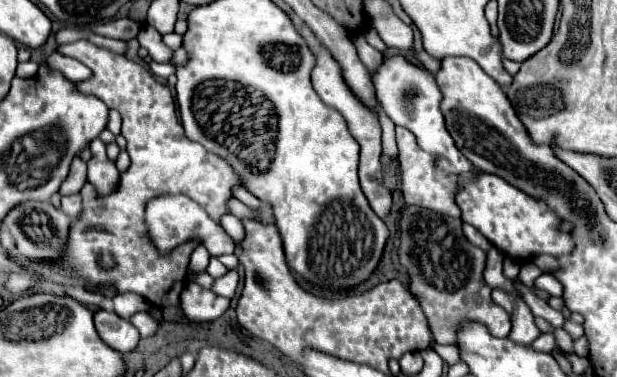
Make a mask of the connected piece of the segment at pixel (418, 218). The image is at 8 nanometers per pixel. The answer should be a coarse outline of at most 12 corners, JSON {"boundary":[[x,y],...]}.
{"boundary":[[408,206],[400,264],[438,344],[464,322],[506,338],[462,220]]}

